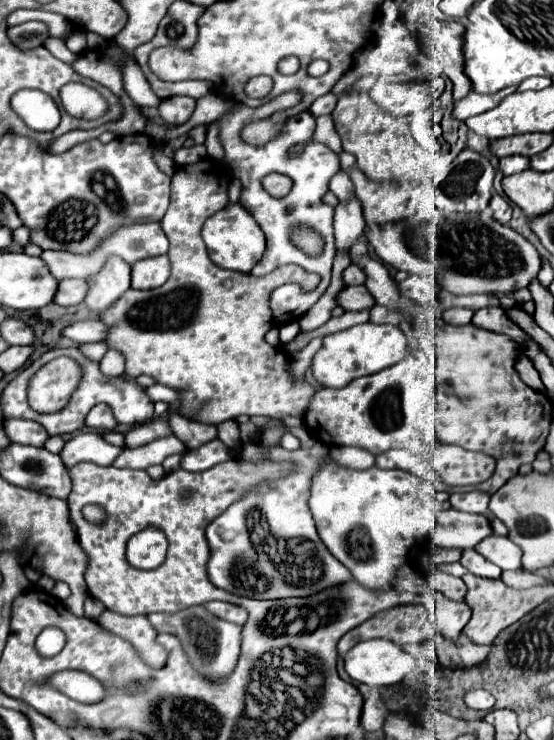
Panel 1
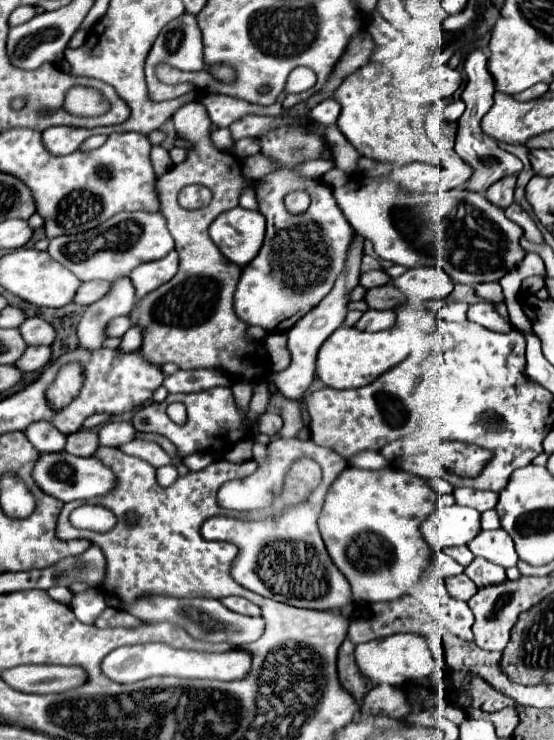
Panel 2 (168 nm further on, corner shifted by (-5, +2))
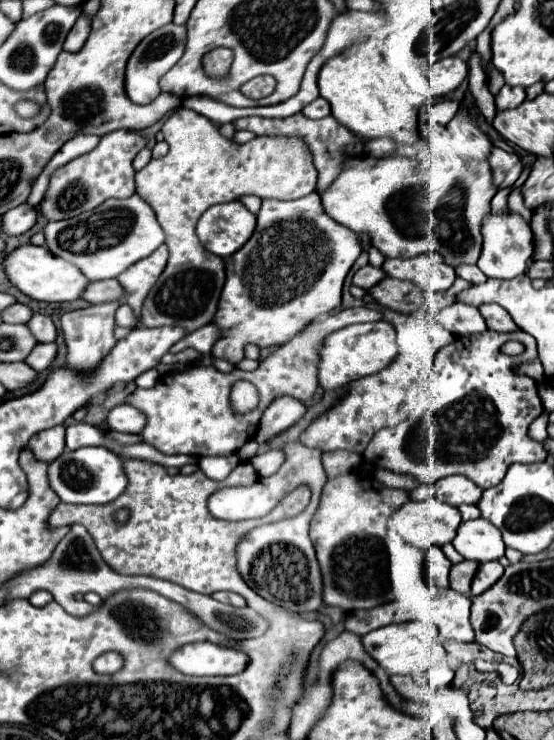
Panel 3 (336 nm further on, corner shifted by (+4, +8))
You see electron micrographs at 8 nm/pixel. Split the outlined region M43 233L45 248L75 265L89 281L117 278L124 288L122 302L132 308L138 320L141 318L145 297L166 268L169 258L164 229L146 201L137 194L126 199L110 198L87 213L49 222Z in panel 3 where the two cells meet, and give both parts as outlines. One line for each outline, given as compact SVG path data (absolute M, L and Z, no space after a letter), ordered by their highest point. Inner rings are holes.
M137 194L126 199L110 198L87 213L49 222L43 233L45 248L75 265L89 281L118 278L132 264L149 257L158 246L165 244L164 229L154 210Z
M160 245L149 257L144 257L132 264L117 278L124 288L122 302L132 308L132 312L138 320L141 318L141 308L145 297L166 268L168 258L167 245Z

